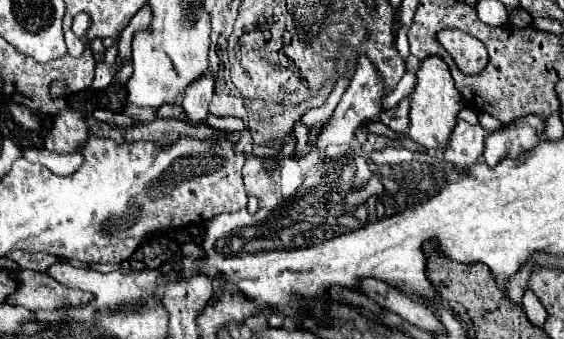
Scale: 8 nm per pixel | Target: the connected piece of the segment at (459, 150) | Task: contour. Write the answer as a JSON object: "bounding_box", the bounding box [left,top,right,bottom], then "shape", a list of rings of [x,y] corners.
{"bounding_box":[443,120,485,174],"shape":[[[457,120],[457,126],[453,130],[453,136],[449,140],[447,150],[443,152],[445,160],[459,170],[459,174],[467,174],[467,170],[481,158],[483,154],[483,142],[485,142],[485,130],[477,124],[471,126],[463,120]]]}

